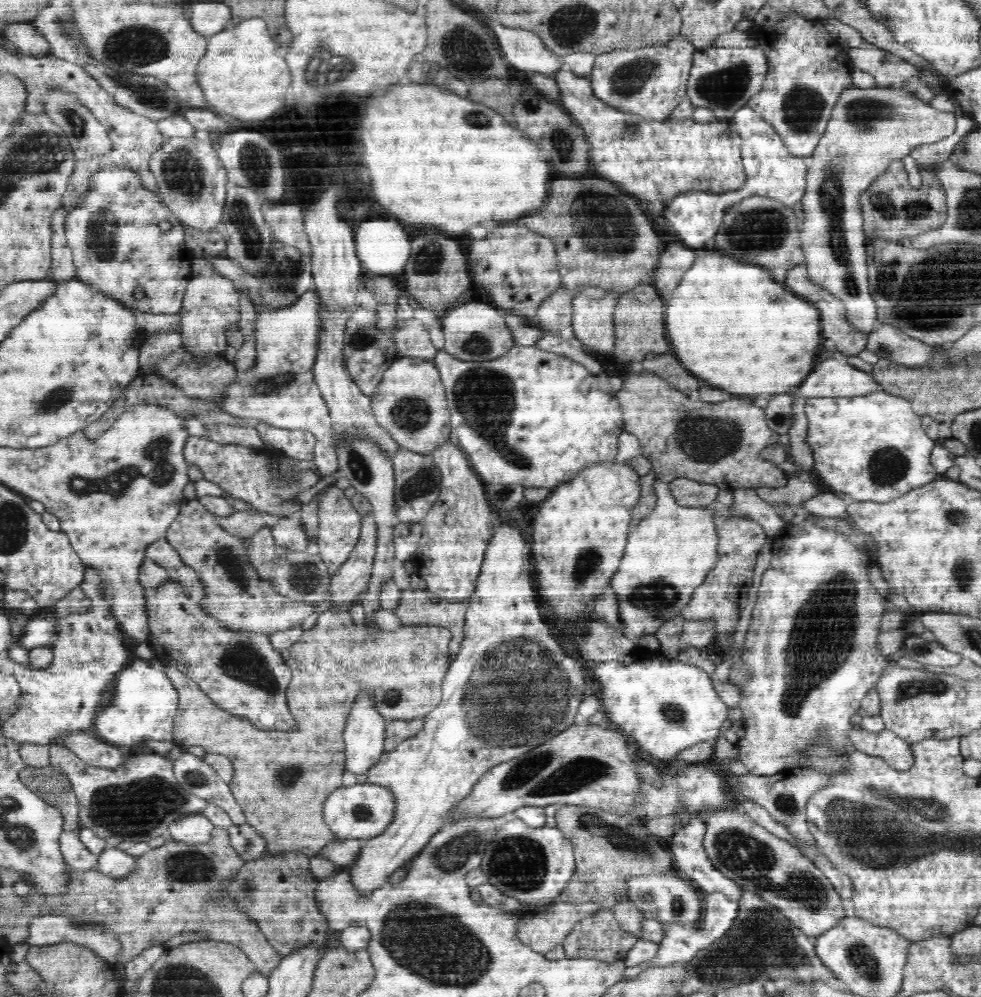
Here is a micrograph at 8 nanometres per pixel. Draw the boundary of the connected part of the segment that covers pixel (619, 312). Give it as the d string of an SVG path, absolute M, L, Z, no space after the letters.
M640 284L630 294L621 294L614 316L615 348L611 354L618 363L626 360L636 366L644 360L648 352L664 354L672 351L666 330L664 302L662 302L662 298L654 286Z

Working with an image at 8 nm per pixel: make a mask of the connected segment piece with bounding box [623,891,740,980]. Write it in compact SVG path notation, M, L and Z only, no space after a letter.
M713 892L704 895L704 918L702 924L694 929L681 929L676 924L666 924L668 932L667 938L662 942L656 951L654 957L641 962L639 965L627 967L623 970L623 980L634 980L638 974L650 970L650 968L658 968L662 966L672 966L672 964L687 963L699 950L709 948L714 942L726 936L734 920L738 918L740 910L739 901L728 898L724 893Z

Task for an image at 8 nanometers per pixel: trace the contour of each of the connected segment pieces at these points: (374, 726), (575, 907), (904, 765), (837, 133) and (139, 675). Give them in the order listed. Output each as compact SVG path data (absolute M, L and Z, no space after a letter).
M360 702L360 706L356 706L356 714L352 714L343 732L344 773L362 776L380 760L385 753L386 722L372 708L371 702Z
M554 900L538 908L521 906L515 912L519 916L515 922L516 939L523 944L530 946L537 953L547 954L558 944L563 944L564 940L572 933L572 929L582 919L592 916L595 912L605 908L605 903L596 901L564 901Z
M852 726L845 730L845 738L855 751L881 758L898 770L908 770L914 764L914 745L891 730L871 732Z
M850 81L839 93L835 105L832 107L830 113L830 120L826 124L824 132L819 136L816 148L812 151L812 154L806 159L807 164L805 168L805 187L804 194L801 196L801 212L803 212L803 220L800 221L799 229L799 245L804 250L804 264L806 264L806 270L808 270L808 278L820 286L824 286L828 292L836 292L836 296L844 301L846 309L848 309L848 316L851 322L857 324L857 328L863 332L872 333L878 325L878 305L876 305L875 298L872 297L870 288L868 288L868 262L866 262L866 246L868 246L868 240L866 240L866 234L864 234L864 209L862 209L862 194L866 194L866 190L870 188L872 182L876 180L883 172L886 172L888 165L894 159L902 159L907 154L911 154L911 150L914 150L919 144L933 143L954 134L956 128L956 113L952 111L941 111L926 104L921 100L918 100L915 96L905 94L903 90L893 90L890 87L884 88L872 88L865 89L854 85L854 82Z
M132 659L115 674L103 703L93 716L96 736L116 746L138 746L146 742L173 742L174 719L179 703L177 690L160 670L144 659Z

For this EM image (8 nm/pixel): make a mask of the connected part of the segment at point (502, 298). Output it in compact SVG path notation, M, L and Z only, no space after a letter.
M514 222L508 226L497 226L482 240L474 240L472 252L470 252L470 264L472 274L476 274L476 280L480 280L480 286L488 291L488 301L492 304L514 313L536 317L543 300L557 287L562 285L562 276L558 266L558 253L551 238L540 233L532 232L526 225L518 226Z

